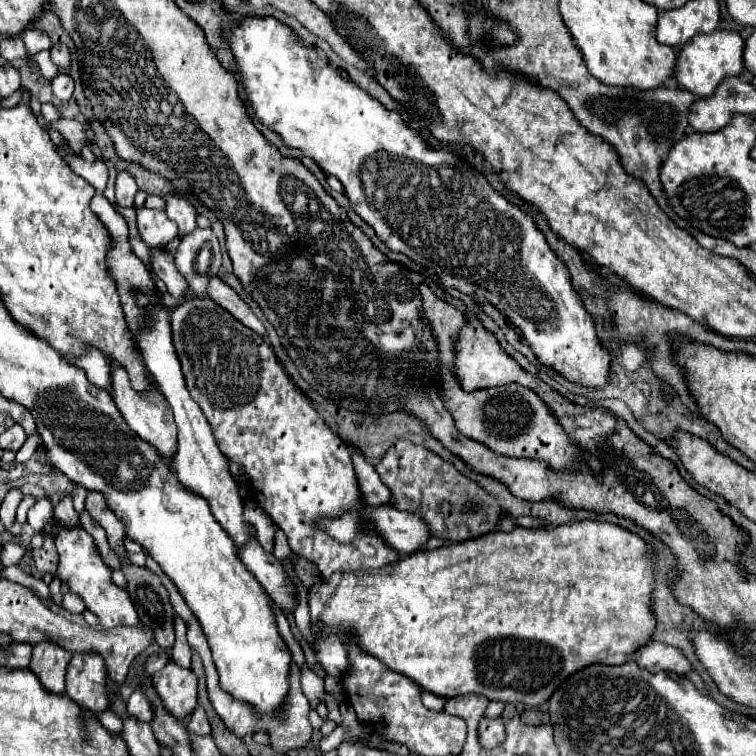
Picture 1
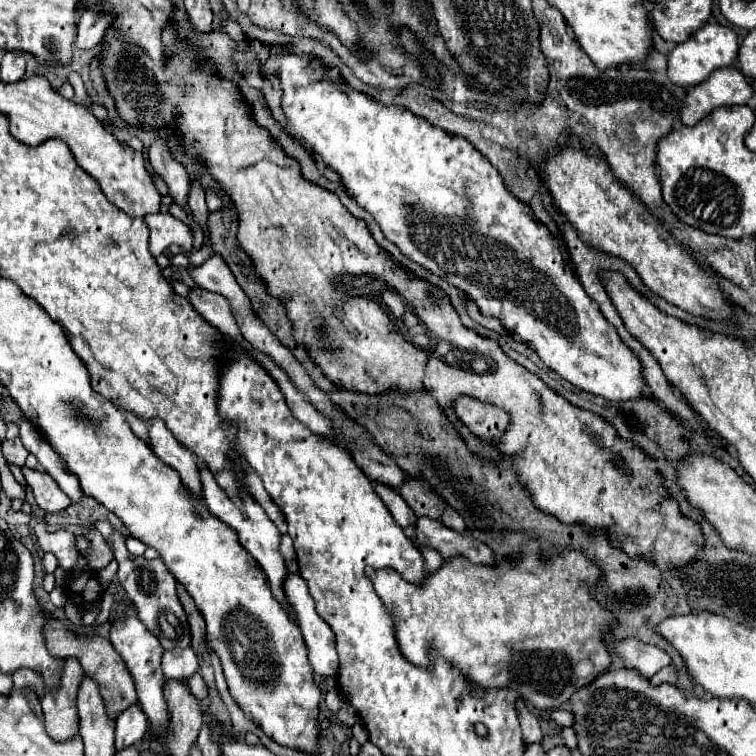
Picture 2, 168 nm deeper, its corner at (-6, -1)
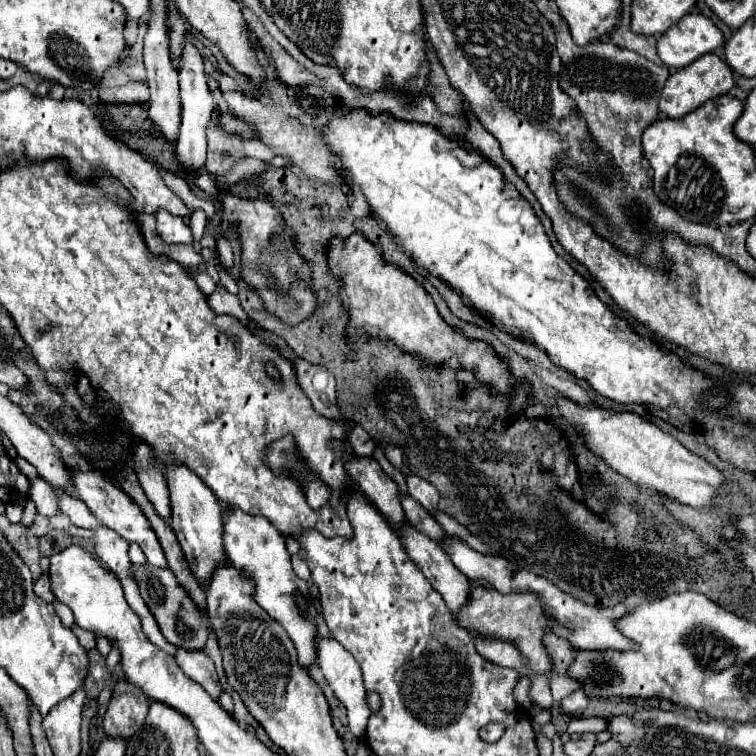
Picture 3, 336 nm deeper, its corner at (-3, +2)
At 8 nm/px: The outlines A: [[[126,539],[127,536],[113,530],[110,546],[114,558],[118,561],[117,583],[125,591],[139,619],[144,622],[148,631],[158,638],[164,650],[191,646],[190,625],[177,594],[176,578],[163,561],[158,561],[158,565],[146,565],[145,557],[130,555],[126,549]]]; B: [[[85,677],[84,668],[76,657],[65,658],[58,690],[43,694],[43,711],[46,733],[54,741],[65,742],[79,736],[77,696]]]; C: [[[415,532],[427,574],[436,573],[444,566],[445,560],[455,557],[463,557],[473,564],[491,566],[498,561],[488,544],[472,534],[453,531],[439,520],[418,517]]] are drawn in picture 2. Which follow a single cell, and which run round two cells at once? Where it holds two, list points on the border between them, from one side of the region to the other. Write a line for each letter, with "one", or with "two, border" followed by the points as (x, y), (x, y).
A: one
B: one
C: two, border (418, 545), (430, 546), (445, 559)

